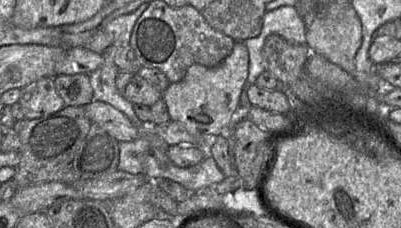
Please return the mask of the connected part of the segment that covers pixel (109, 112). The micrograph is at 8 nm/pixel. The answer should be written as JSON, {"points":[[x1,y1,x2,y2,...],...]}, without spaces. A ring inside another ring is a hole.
{"points":[[93,100,84,107,88,118,118,142,133,141,140,136,139,129,129,118,110,104]]}

